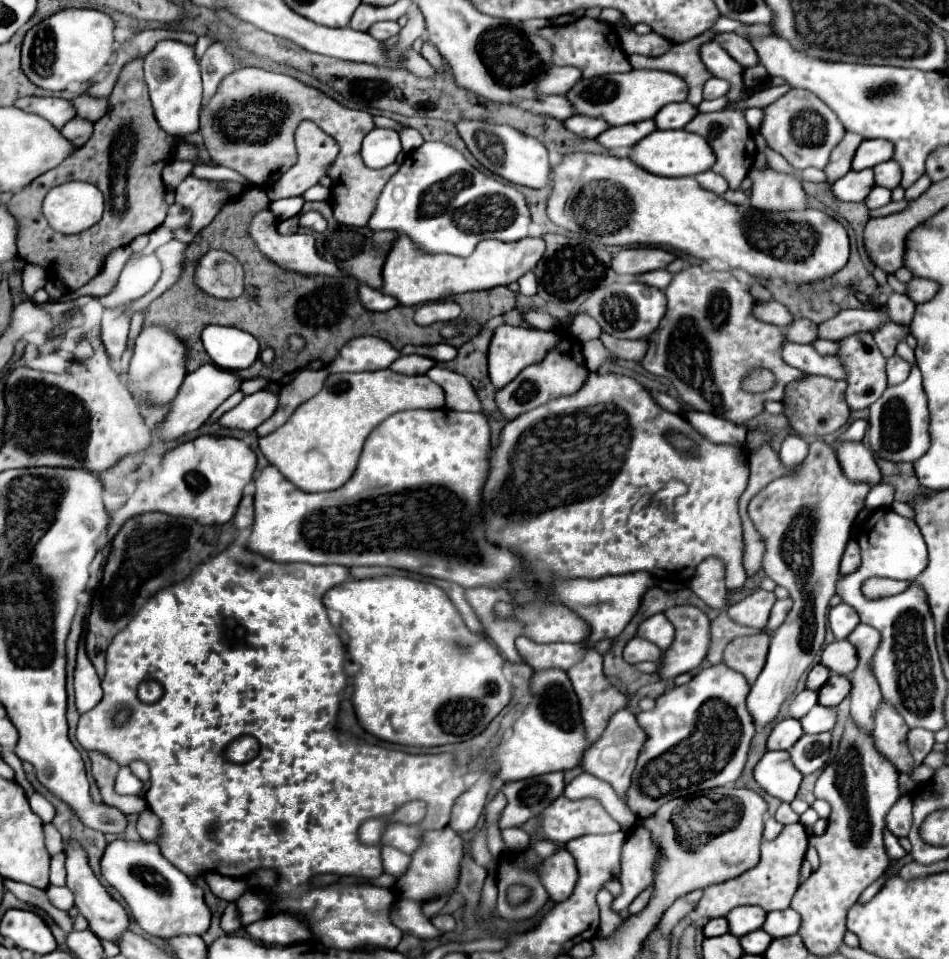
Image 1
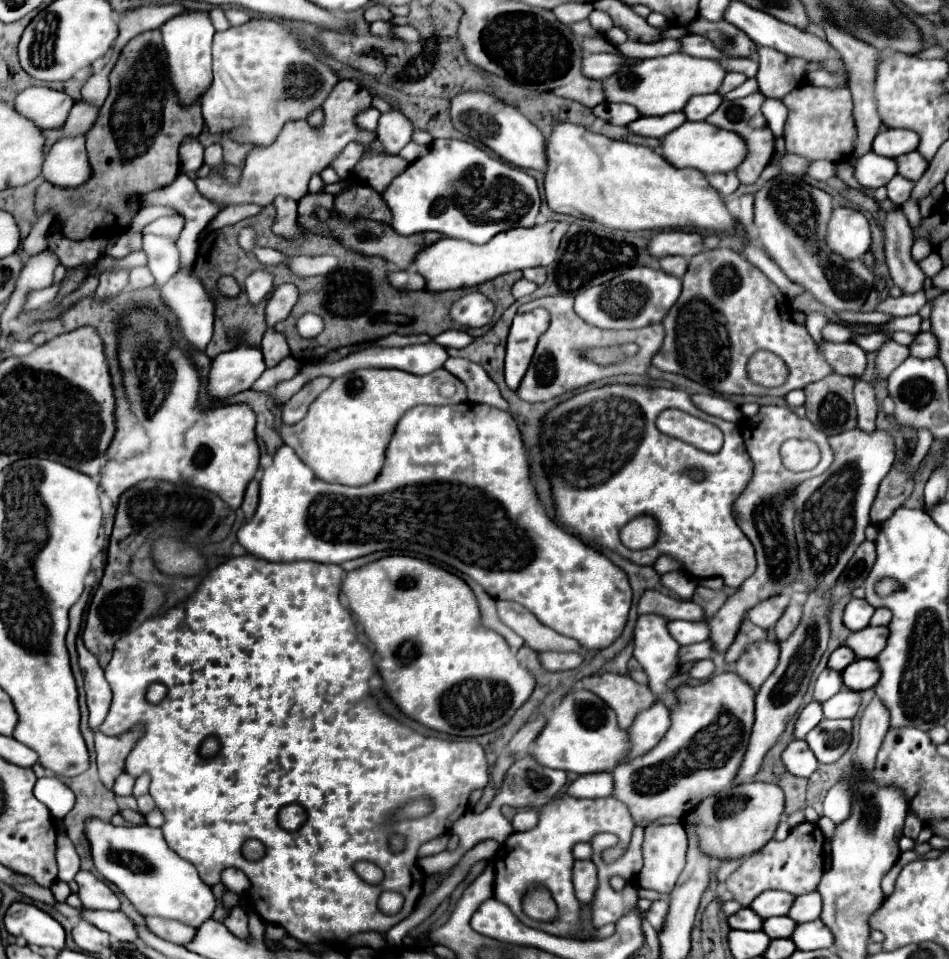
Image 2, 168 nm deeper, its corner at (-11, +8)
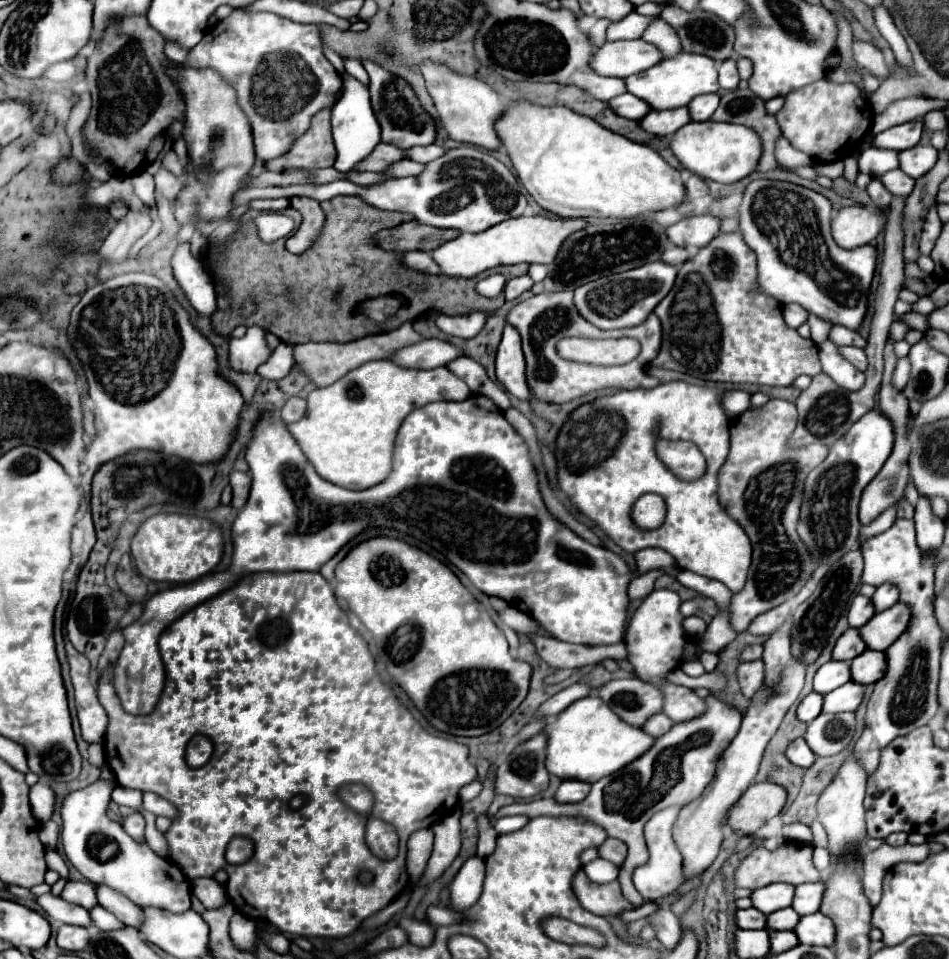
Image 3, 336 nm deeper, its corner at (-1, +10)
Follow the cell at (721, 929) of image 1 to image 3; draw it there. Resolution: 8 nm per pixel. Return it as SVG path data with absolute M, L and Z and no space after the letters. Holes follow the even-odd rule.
M746 908L746 910L738 910L736 912L736 926L738 928L752 928L752 930L760 930L766 926L766 916L754 908Z

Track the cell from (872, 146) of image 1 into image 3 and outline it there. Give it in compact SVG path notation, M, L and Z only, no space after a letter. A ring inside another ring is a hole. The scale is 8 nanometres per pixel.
M912 120L900 126L892 126L880 134L876 134L872 138L872 144L878 148L890 148L890 150L906 150L912 148L920 142L920 134L922 134L922 120Z

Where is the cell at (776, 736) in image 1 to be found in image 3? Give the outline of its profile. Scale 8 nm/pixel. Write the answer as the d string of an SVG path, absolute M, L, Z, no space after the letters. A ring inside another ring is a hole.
M816 692L808 694L808 696L800 702L800 706L798 706L798 710L796 710L798 720L800 720L800 722L806 722L806 724L812 722L820 712L822 712L822 696L816 694Z

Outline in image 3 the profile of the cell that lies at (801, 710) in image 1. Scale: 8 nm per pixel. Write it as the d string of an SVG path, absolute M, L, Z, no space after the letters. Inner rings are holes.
M830 660L818 668L814 676L814 692L824 696L846 682L850 682L850 662L846 664L846 662Z

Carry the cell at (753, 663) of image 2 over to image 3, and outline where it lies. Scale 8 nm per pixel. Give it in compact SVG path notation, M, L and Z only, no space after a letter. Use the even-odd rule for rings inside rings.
M754 660L754 662L740 662L736 668L736 676L742 688L742 694L746 698L752 698L754 692L762 686L764 682L764 666L762 660Z

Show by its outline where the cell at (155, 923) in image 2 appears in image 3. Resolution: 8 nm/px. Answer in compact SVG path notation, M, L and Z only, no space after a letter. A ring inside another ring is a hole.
M98 886L96 894L98 894L98 904L104 906L106 910L110 910L112 914L116 914L116 918L122 920L126 926L134 926L136 930L142 928L144 914L138 904L130 902L126 896L122 896L120 892L116 892L108 886Z

